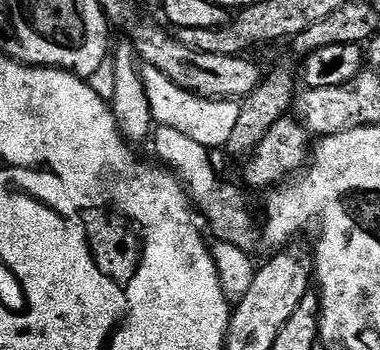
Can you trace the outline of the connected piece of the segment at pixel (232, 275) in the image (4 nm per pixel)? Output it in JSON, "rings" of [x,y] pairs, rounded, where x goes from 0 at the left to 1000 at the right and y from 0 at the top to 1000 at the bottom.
{"rings":[[[421,357],[411,363],[408,380],[400,386],[400,406],[405,423],[413,426],[416,446],[424,449],[421,471],[463,497],[466,517],[487,534],[487,551],[497,557],[511,591],[524,603],[526,620],[532,626],[539,620],[550,631],[550,646],[576,689],[595,691],[595,697],[563,700],[568,771],[579,783],[582,820],[587,820],[595,849],[626,849],[634,823],[653,817],[668,786],[663,774],[642,777],[639,726],[629,711],[666,714],[676,703],[676,680],[682,691],[682,657],[679,649],[676,657],[666,649],[666,600],[655,591],[653,571],[629,569],[624,611],[603,611],[603,589],[592,580],[592,554],[582,546],[568,503],[561,500],[561,463],[550,454],[553,426],[513,409],[503,394],[492,394],[455,366]]]}

